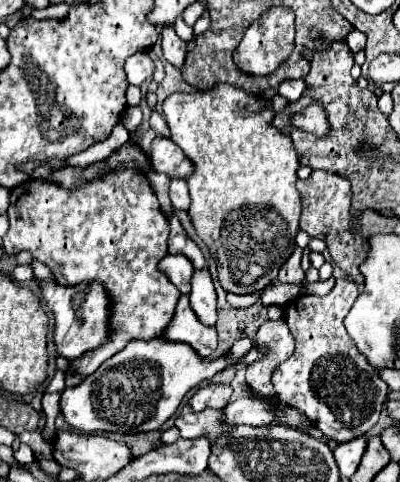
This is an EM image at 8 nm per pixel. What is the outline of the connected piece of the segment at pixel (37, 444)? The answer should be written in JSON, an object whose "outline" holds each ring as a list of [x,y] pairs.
{"outline":[[[27,431],[27,433],[21,433],[21,435],[19,435],[19,439],[21,439],[21,443],[29,445],[29,447],[31,447],[35,453],[43,453],[47,459],[53,459],[51,443],[43,441],[41,433],[37,433],[37,431]]]}

